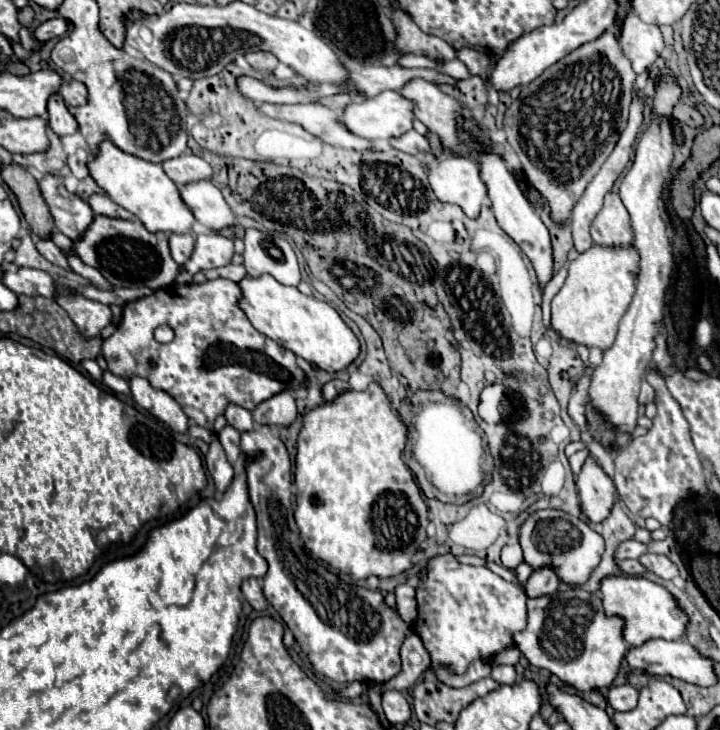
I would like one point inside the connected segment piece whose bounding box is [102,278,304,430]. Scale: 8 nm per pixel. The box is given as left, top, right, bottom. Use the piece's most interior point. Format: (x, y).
(217, 357)

